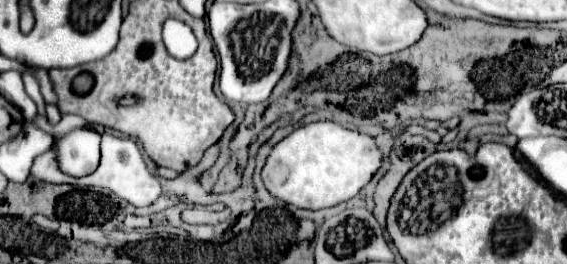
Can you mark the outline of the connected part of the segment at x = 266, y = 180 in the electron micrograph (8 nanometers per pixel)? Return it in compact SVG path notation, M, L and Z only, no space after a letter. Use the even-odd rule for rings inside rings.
M315 121L297 127L273 147L261 169L261 181L273 197L279 197L287 205L323 209L355 197L359 189L369 183L379 165L381 153L373 137L345 129L333 121Z

